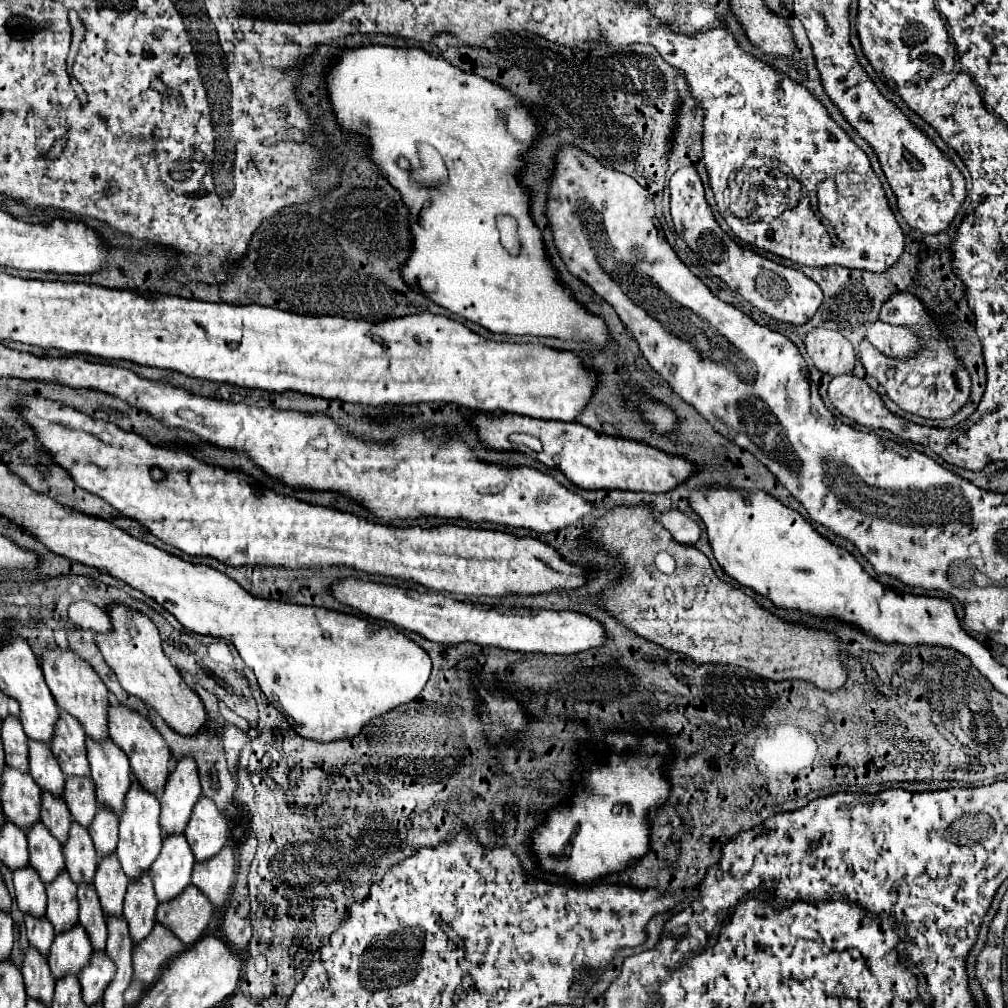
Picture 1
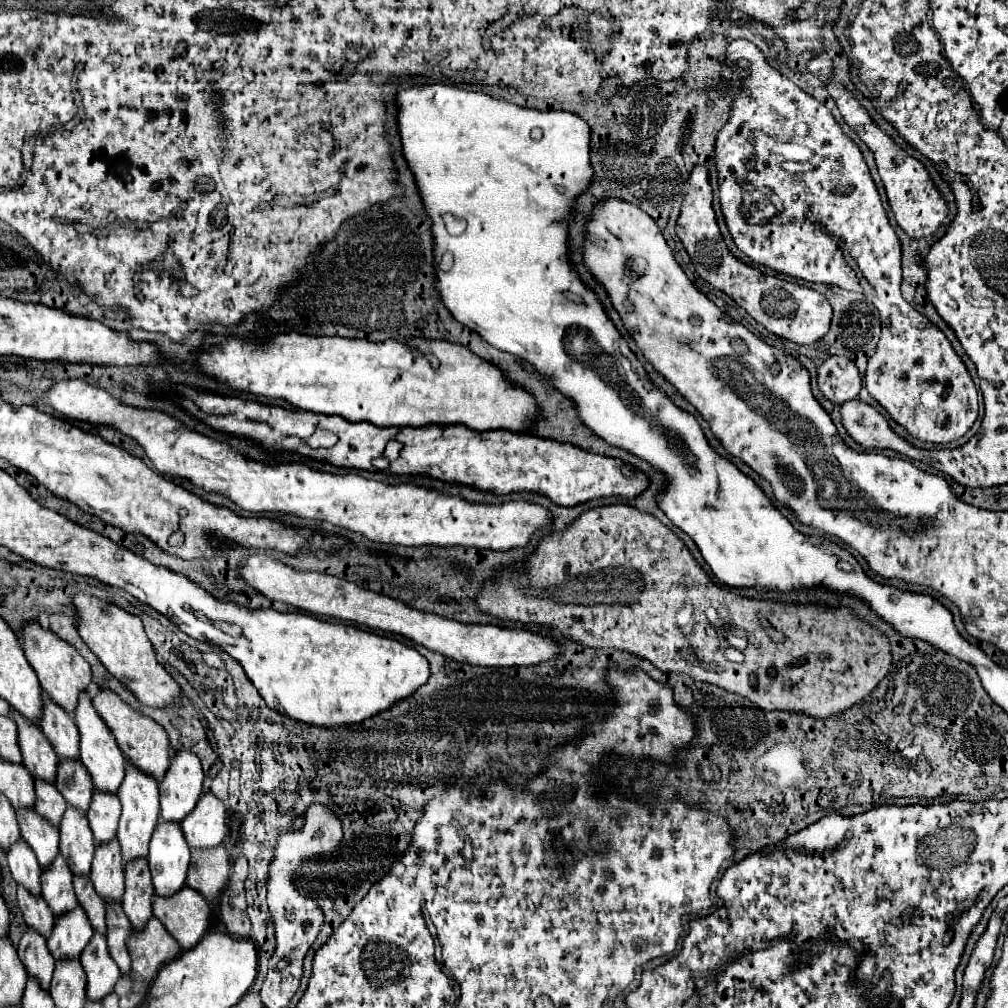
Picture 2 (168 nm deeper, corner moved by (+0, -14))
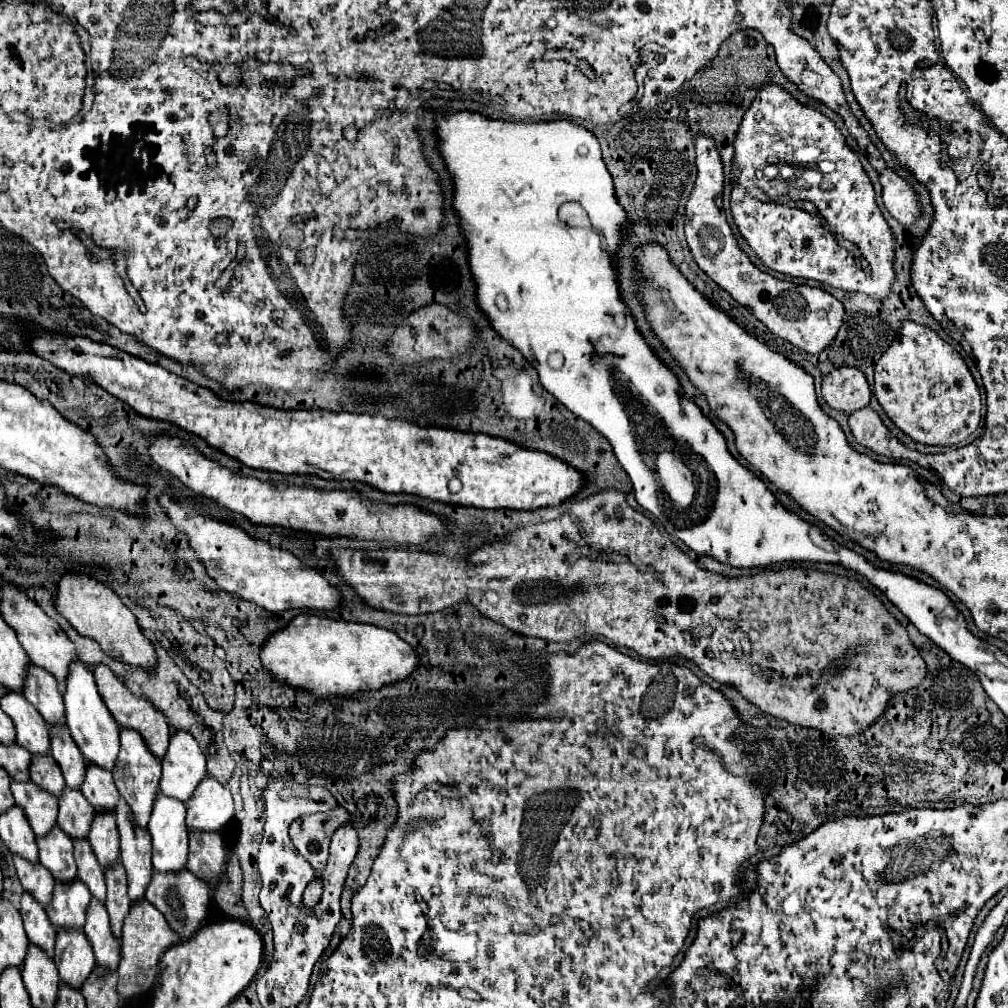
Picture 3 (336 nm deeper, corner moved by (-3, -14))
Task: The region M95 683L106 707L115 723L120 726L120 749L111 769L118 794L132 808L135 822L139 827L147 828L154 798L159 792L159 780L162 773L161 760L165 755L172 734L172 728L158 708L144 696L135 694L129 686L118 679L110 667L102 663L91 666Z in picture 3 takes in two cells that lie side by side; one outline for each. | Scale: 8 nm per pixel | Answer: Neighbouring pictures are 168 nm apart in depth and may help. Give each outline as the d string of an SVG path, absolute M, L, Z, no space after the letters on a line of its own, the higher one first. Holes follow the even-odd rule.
M99 663L90 668L94 674L99 694L104 700L106 707L108 707L112 717L114 717L115 723L118 723L120 728L129 727L129 729L138 731L138 734L142 735L151 753L162 760L167 747L169 747L172 734L172 728L166 720L166 716L158 708L154 707L152 702L149 702L149 699L135 694L129 686L126 686L121 679L118 679L110 667Z
M122 727L119 739L119 753L114 768L111 769L114 783L118 789L118 794L132 808L137 825L147 828L152 807L154 806L154 798L159 792L159 780L162 773L161 760L151 753L138 731L129 729L129 727Z

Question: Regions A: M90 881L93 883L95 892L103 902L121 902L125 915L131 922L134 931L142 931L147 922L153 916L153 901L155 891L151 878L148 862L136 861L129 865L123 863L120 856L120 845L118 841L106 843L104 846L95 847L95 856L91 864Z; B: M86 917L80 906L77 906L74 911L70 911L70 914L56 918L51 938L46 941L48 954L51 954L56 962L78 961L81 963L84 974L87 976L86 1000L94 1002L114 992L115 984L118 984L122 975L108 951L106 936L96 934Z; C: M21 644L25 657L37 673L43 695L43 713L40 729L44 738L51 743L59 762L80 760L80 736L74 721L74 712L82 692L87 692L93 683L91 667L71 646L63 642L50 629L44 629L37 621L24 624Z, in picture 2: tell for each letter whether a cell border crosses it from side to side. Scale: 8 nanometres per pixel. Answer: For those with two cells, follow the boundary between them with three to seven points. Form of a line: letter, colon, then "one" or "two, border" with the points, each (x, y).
A: two, border (125, 865), (123, 867), (124, 886), (121, 901)
B: two, border (95, 933), (78, 957), (78, 960)
C: two, border (44, 694), (52, 702), (72, 715)

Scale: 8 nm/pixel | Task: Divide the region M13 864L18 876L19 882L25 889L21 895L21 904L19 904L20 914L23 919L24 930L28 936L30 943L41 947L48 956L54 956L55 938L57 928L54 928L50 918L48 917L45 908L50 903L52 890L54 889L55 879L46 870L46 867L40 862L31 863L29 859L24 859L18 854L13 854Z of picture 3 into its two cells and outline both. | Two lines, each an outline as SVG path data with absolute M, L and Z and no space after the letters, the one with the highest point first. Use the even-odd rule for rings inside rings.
M13 854L13 864L22 887L45 907L50 903L55 879L40 862L31 863L18 854Z
M24 890L19 910L30 943L41 947L48 956L53 957L58 929L52 925L45 907L42 907L42 904L38 903L30 892Z

